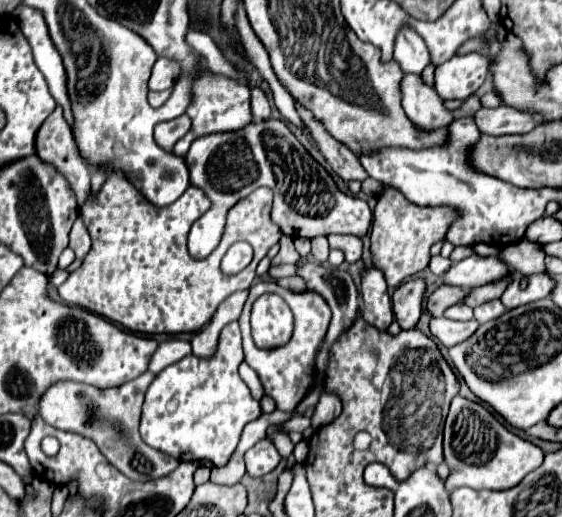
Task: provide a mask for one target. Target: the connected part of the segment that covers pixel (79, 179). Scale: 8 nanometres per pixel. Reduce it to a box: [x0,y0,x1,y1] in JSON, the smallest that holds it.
[36,105,92,207]

